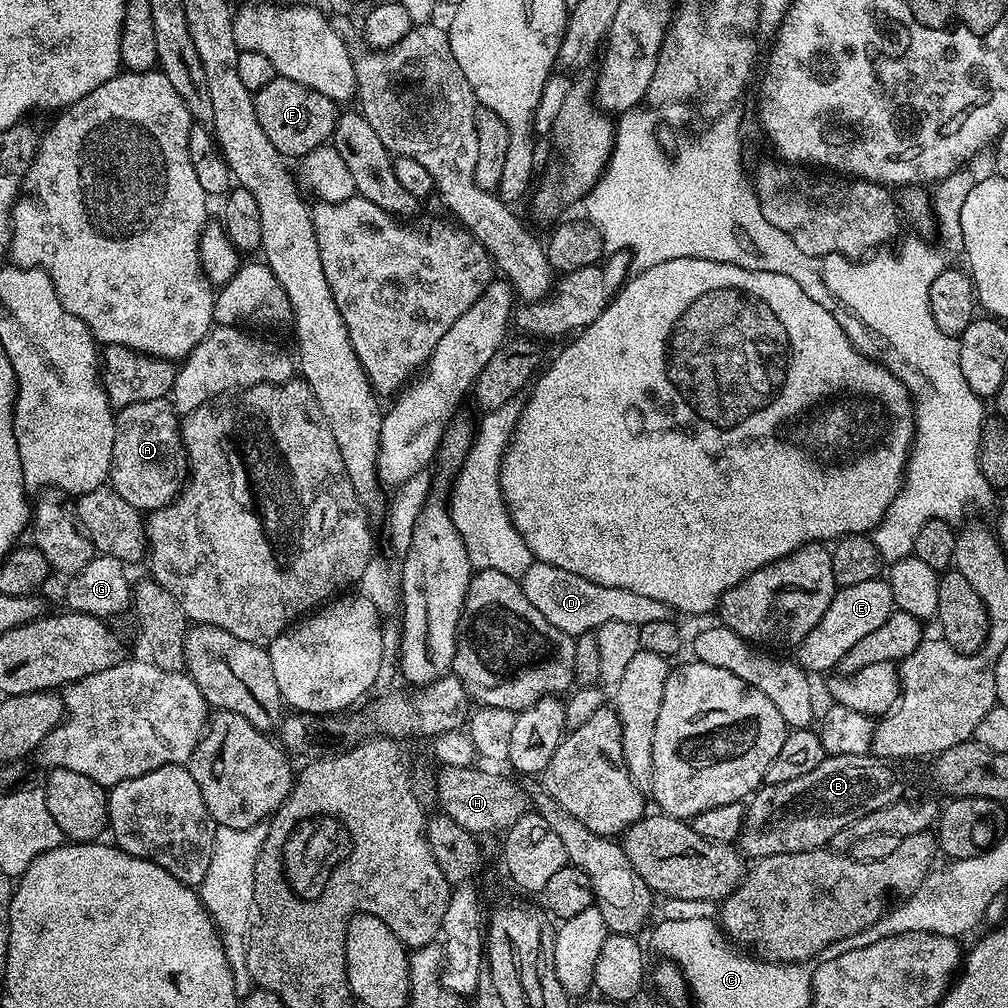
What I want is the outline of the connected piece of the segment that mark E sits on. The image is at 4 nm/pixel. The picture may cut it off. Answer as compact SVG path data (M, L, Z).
M877 578L870 582L858 582L858 586L840 588L834 594L830 606L826 606L826 614L822 614L818 626L814 626L814 630L810 630L810 634L806 634L806 638L795 649L795 663L809 674L831 673L840 660L850 654L850 649L862 638L866 638L866 634L878 630L878 626L882 626L882 622L886 622L893 611L891 587L887 579Z

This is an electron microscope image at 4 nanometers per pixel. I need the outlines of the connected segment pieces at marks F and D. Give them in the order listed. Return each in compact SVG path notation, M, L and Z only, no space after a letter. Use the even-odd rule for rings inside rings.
M277 76L275 80L266 82L262 90L254 93L254 99L258 122L262 122L266 138L274 142L274 150L278 150L284 157L303 158L315 148L331 141L338 117L338 104L329 96L318 94L318 90L310 90L285 76Z
M534 562L530 570L526 570L526 574L519 577L519 581L530 606L534 606L534 610L538 610L538 614L542 614L542 618L546 618L550 626L558 626L558 630L573 638L595 632L596 629L606 626L606 622L641 625L646 622L662 622L670 616L668 604L658 602L658 598L634 594L634 590L618 590L618 586L598 586L598 582L590 582L558 566Z

